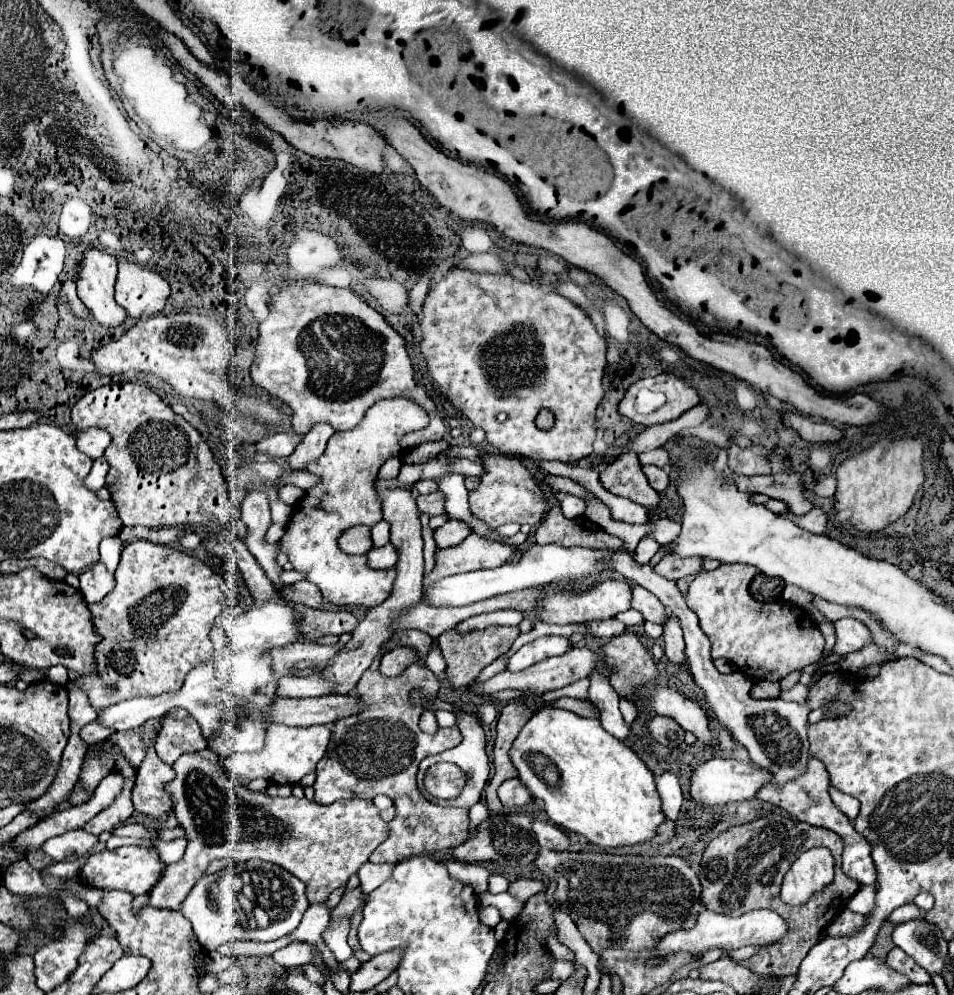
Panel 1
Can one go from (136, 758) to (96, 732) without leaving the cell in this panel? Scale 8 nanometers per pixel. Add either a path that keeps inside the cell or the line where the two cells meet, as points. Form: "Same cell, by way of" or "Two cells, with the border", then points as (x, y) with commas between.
Two cells, with the border (96, 747), (97, 744), (107, 741), (115, 732)

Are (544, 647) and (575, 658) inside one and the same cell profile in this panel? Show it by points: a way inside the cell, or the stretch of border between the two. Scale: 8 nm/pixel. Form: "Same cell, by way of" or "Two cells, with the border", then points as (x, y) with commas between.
Two cells, with the border (507, 668), (513, 672), (520, 672), (550, 657), (564, 655), (567, 650), (574, 647)

